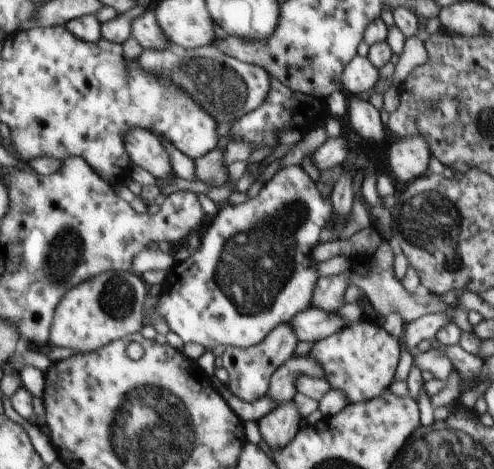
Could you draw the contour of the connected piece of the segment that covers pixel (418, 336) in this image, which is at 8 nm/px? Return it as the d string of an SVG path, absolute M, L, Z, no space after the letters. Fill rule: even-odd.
M453 308L446 313L427 314L415 321L405 324L403 330L403 344L413 354L417 352L416 346L422 342L422 340L435 339L436 333L451 320L451 314Z

